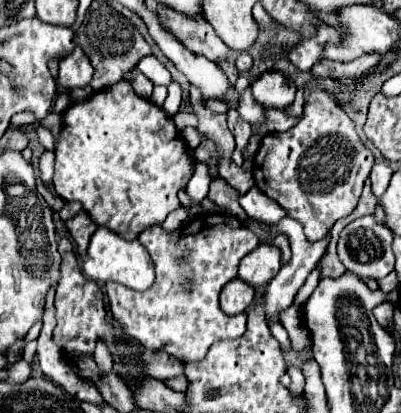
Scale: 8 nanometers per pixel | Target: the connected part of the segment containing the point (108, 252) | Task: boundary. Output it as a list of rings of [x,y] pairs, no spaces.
[[[97,228],[97,232],[91,236],[89,250],[87,250],[87,262],[83,262],[83,274],[93,282],[119,282],[131,290],[147,290],[153,284],[153,262],[147,254],[147,250],[137,242],[123,240],[117,232],[109,228]]]

